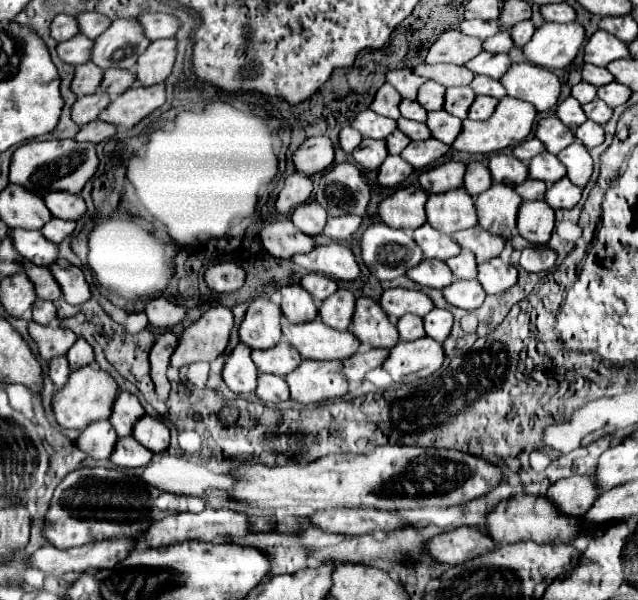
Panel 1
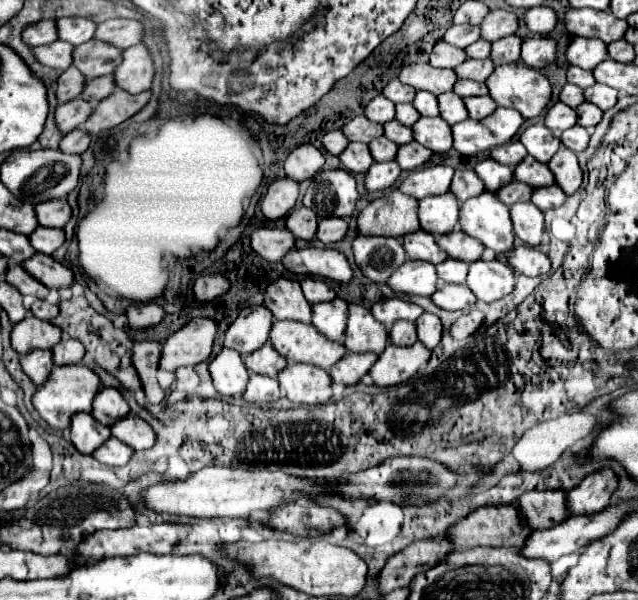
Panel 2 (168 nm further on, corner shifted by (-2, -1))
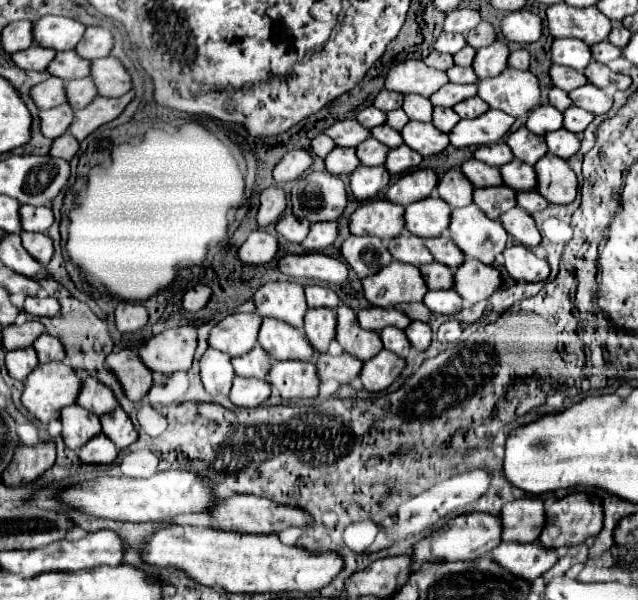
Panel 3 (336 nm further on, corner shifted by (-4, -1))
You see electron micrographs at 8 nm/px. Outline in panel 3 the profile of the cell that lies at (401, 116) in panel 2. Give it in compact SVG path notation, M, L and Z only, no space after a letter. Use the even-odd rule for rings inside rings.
M399 108L399 110L391 110L391 112L387 114L387 124L389 124L391 128L401 130L407 122L409 122L409 118L407 118L407 114L405 114L401 108Z

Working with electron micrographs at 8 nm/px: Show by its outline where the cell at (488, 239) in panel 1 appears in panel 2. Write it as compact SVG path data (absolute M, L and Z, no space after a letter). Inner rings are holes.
M455 228L449 234L437 236L435 242L439 244L439 248L443 248L447 252L449 258L463 260L467 264L471 264L473 260L479 260L481 252L483 252L483 246L475 238L471 238L465 232L461 232L459 228Z

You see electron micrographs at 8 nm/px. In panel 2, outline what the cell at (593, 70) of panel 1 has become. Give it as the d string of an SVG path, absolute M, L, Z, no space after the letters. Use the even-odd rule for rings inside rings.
M569 66L567 68L567 82L579 86L579 88L589 88L595 84L595 78L589 70L583 70L583 68L575 68L575 66Z

